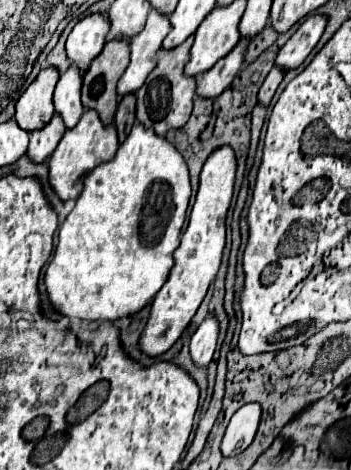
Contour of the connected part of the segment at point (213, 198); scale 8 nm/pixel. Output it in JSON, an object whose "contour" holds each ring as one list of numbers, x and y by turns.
{"contour":[[217,148,205,162,201,170,201,180,199,180,199,190,197,198,191,210,189,226,181,238,179,248,175,250,175,266,171,270,171,276,163,284,163,288,157,292,153,304,151,304,151,314,147,320,147,326,137,342,137,348,149,356,157,358,165,354,183,334,191,318,195,316,199,304,203,302,209,284,213,282,219,266,221,266,221,256,225,248,225,216,231,204,233,196,233,184,235,184,235,154,231,148]]}

